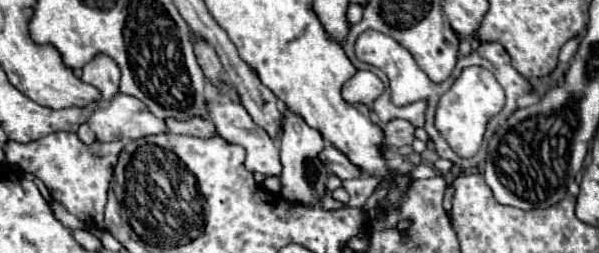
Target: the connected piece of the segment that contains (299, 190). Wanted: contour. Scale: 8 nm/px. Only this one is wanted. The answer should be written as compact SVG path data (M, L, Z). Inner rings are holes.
M279 101L279 111L285 115L285 127L283 127L283 139L281 139L281 195L285 199L295 199L297 203L305 207L315 207L321 203L321 199L327 193L327 167L317 159L317 155L323 151L323 137L317 129L309 127L299 115L293 115L289 109L283 107Z

